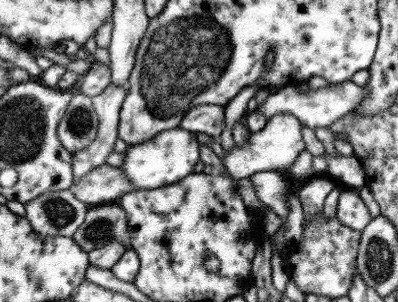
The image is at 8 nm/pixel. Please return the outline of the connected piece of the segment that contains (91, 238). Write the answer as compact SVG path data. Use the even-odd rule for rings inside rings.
M117 205L89 206L71 239L85 253L103 247L108 241L119 241L125 250L129 250L127 217Z

